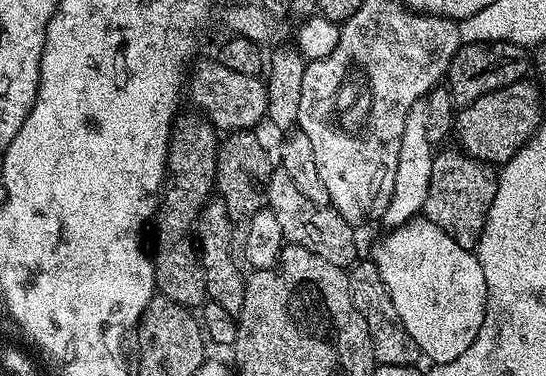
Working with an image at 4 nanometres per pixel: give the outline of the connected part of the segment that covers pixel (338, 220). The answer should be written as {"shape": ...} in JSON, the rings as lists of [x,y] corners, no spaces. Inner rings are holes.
{"shape":[[[279,167],[273,168],[272,178],[268,181],[267,208],[274,211],[278,224],[282,227],[285,242],[298,247],[306,247],[306,251],[314,251],[326,259],[326,263],[334,263],[338,268],[347,270],[356,264],[356,233],[357,230],[336,209],[328,205],[315,205],[294,187],[290,175]]]}

